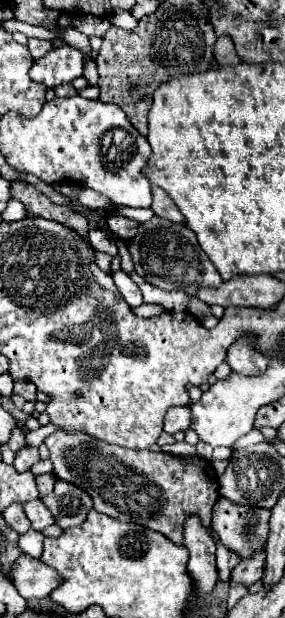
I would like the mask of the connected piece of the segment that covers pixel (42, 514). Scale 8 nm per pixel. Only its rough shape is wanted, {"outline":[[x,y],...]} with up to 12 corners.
{"outline":[[42,500],[26,502],[24,514],[34,530],[54,524]]}

